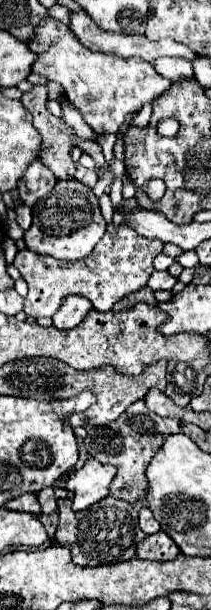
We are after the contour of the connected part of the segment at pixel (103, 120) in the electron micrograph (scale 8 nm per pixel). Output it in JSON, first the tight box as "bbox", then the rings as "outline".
{"bbox":[28,18,170,134],"outline":[[[46,18],[36,26],[28,46],[38,54],[32,72],[58,82],[64,88],[70,104],[82,112],[84,122],[96,134],[116,134],[120,124],[124,124],[130,114],[138,112],[144,102],[152,102],[170,86],[170,80],[164,80],[146,60],[124,60],[116,54],[92,52],[84,48],[76,36],[68,32],[68,26],[54,18]]]}

